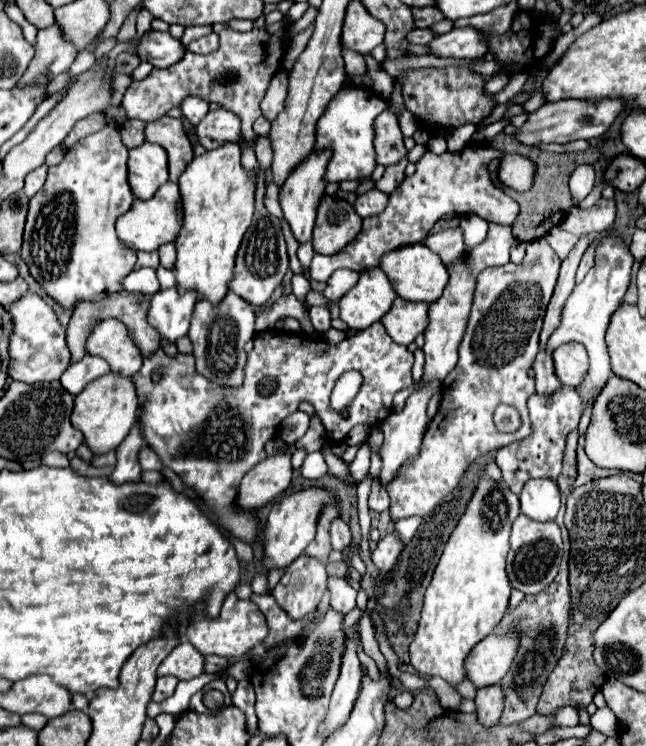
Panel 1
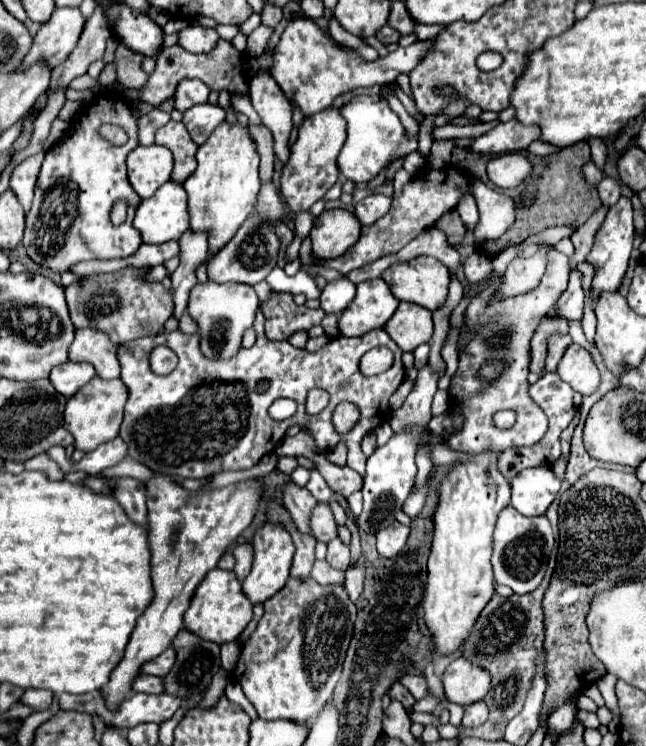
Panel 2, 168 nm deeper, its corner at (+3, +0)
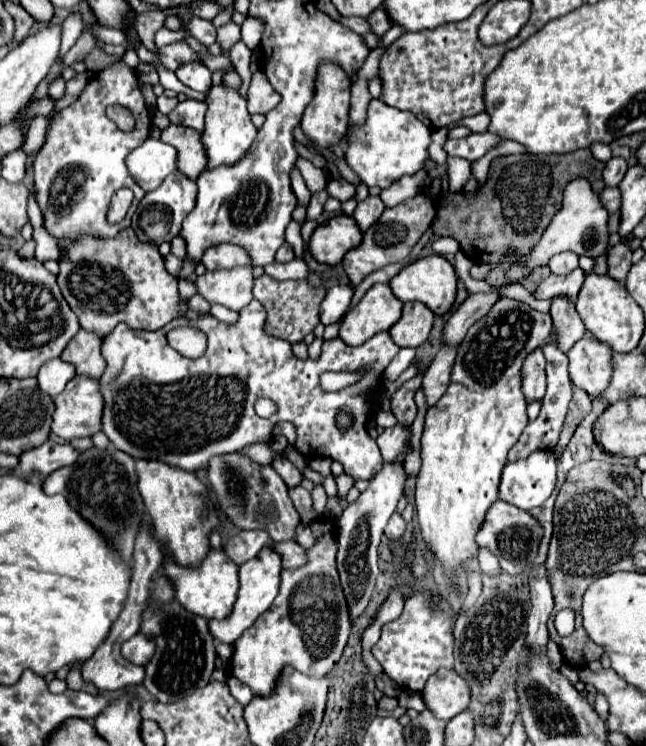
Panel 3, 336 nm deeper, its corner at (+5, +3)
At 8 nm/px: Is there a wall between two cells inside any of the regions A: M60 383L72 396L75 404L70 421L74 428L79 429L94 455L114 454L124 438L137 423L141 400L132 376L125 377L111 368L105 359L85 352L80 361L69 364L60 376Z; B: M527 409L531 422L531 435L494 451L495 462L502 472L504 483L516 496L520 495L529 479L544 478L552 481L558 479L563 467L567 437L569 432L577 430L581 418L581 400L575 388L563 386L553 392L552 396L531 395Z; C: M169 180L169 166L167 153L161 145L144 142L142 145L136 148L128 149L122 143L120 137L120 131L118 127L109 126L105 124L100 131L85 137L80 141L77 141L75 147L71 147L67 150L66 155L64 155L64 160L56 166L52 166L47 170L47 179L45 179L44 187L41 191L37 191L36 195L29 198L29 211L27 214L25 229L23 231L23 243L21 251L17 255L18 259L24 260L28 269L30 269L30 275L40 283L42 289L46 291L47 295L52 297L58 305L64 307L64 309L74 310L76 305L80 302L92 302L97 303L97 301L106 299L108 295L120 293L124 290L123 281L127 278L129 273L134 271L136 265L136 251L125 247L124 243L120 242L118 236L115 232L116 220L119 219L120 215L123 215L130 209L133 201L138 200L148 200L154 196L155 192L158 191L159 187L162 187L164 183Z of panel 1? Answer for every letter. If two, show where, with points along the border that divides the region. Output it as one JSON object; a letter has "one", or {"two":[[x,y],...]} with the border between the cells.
{"A":{"two":[[111,372],[92,380],[75,396]]},"B":"one","C":{"two":[[129,150],[126,162],[126,178],[131,193],[135,198]]}}

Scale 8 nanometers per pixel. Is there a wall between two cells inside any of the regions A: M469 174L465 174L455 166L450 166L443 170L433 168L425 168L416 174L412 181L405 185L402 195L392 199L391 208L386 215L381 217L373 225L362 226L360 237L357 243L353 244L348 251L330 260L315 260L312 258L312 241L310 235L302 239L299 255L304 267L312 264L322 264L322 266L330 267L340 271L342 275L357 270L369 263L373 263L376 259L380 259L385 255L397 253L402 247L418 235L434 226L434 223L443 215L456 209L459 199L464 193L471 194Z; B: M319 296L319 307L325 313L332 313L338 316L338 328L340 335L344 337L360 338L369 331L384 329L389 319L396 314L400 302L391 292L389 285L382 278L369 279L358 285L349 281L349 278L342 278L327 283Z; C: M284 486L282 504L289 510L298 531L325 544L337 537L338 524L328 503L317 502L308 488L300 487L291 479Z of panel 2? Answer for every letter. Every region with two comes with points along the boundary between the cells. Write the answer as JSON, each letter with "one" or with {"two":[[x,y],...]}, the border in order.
{"A":"one","B":{"two":[[356,285],[354,297],[339,316]]},"C":{"two":[[317,502],[311,509],[308,520],[310,534]]}}

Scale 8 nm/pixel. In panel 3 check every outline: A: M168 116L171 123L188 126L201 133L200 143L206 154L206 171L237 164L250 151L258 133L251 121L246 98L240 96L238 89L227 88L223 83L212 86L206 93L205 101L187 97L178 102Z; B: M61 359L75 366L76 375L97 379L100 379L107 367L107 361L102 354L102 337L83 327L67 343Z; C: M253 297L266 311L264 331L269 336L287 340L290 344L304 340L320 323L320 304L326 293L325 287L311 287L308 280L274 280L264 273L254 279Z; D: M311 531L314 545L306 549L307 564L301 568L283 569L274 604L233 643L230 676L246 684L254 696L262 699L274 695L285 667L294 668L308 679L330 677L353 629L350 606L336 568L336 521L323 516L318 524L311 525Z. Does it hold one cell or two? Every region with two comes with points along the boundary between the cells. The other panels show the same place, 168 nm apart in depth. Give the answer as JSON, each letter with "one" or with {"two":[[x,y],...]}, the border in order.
{"A":{"two":[[203,101],[206,103],[207,108],[201,133]]},"B":"one","C":"one","D":"one"}

